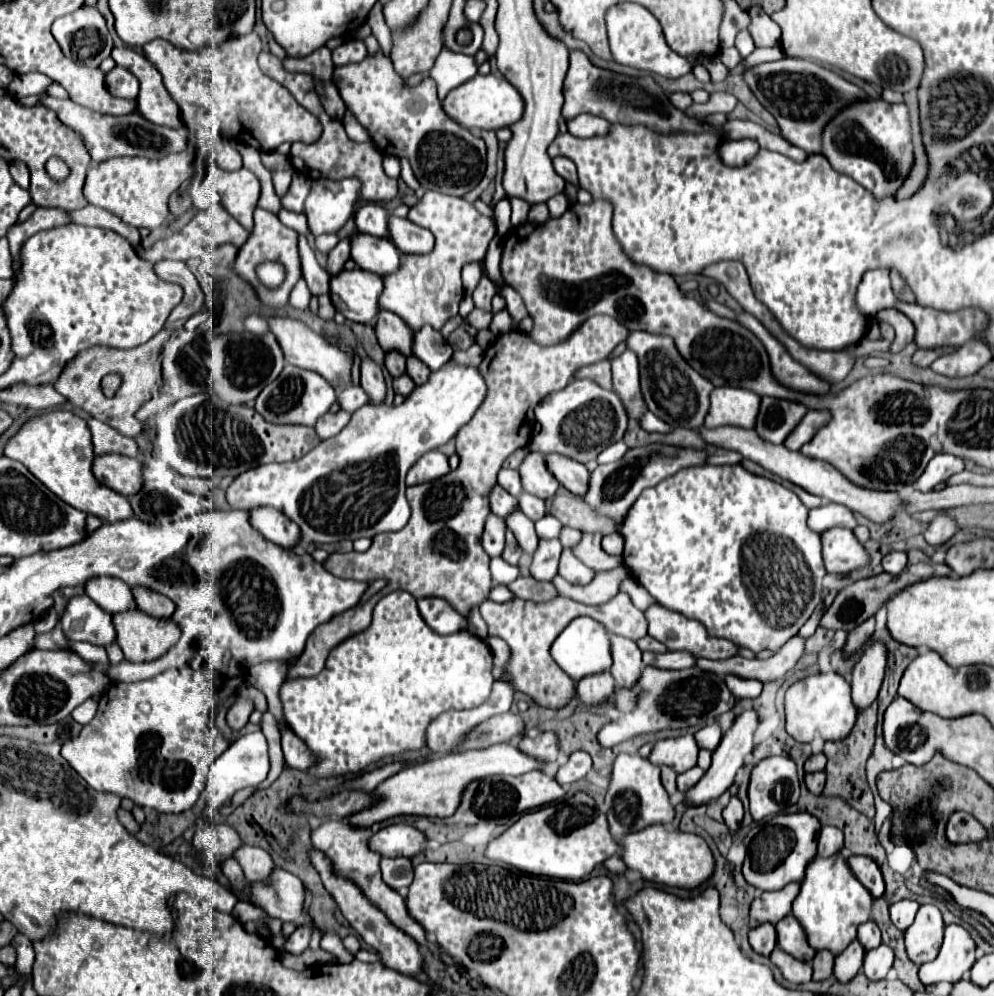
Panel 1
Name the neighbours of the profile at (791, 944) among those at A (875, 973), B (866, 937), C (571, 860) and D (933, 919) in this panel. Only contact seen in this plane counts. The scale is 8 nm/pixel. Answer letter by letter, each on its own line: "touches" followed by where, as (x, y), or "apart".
A: apart
B: apart
C: apart
D: apart

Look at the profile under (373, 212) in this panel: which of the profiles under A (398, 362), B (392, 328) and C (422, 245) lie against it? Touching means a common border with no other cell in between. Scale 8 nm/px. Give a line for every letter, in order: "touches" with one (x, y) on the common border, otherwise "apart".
A: apart
B: apart
C: touches (388, 225)

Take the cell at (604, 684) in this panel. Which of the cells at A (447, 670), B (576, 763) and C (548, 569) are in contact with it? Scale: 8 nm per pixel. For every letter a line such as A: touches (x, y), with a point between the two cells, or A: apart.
A: apart
B: apart
C: apart

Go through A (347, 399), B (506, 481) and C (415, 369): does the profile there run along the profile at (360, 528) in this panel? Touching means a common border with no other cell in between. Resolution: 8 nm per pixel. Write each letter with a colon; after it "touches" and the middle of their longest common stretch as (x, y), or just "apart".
A: touches (358, 408)
B: apart
C: touches (426, 381)

